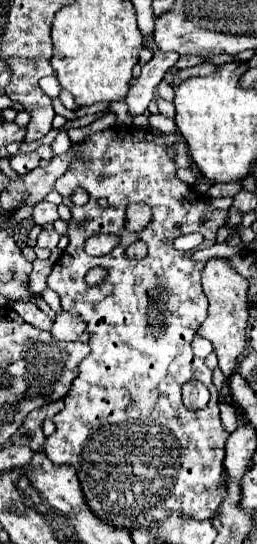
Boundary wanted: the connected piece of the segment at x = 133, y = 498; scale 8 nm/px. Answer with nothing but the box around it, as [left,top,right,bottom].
[44,126,230,528]

